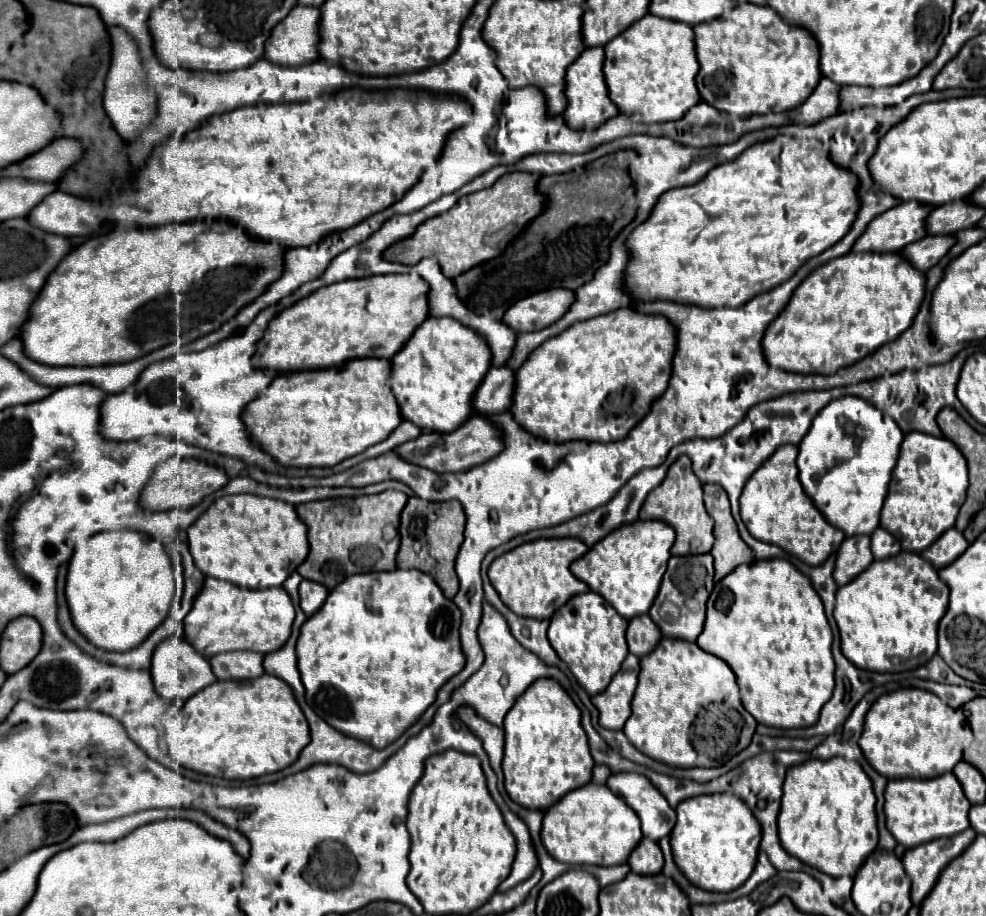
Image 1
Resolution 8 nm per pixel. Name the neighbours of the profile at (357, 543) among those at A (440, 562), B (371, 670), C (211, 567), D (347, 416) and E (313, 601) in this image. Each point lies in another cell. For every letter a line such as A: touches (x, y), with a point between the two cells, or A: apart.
A: touches (396, 556)
B: touches (362, 573)
C: touches (307, 536)
D: apart
E: touches (317, 583)

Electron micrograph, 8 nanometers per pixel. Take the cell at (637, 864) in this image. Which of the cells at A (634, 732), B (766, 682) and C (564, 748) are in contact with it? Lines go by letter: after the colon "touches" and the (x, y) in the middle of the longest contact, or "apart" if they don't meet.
A: apart
B: apart
C: apart

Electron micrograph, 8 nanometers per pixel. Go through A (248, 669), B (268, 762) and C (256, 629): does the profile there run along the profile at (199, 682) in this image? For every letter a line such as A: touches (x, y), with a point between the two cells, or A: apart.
A: touches (212, 670)
B: touches (202, 688)
C: touches (195, 648)

